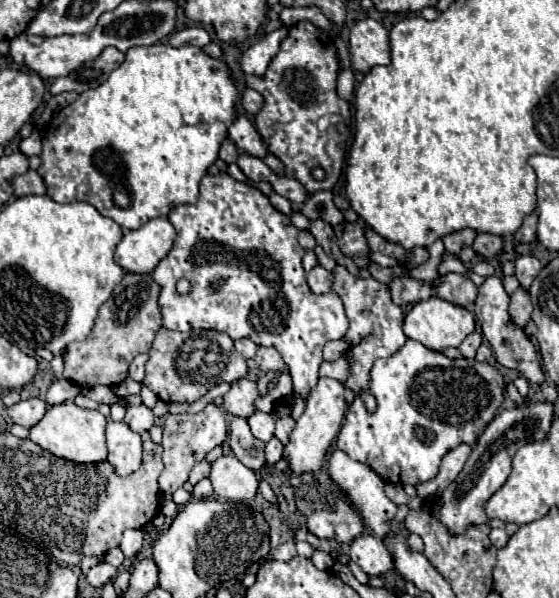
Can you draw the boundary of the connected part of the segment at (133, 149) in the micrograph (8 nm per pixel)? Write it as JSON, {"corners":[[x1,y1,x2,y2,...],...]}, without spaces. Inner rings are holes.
{"corners":[[156,43,128,49,124,63,110,73,108,81,82,93,50,121,42,139,42,165,38,167,46,195,56,203,86,201,124,229,138,229,156,217,166,217,176,205,196,203,200,181,216,161,228,125,236,119,236,95,228,67,204,55,200,47],[120,191,128,197,126,207,116,203]]}

